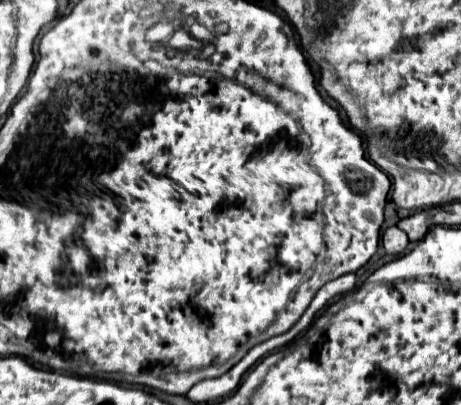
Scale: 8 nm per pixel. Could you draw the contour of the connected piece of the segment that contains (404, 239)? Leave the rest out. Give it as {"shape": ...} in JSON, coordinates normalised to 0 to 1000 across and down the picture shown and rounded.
{"shape":[[[846,558],[846,563],[837,563],[829,598],[833,598],[833,612],[842,627],[868,627],[885,607],[885,583],[863,558]]]}

